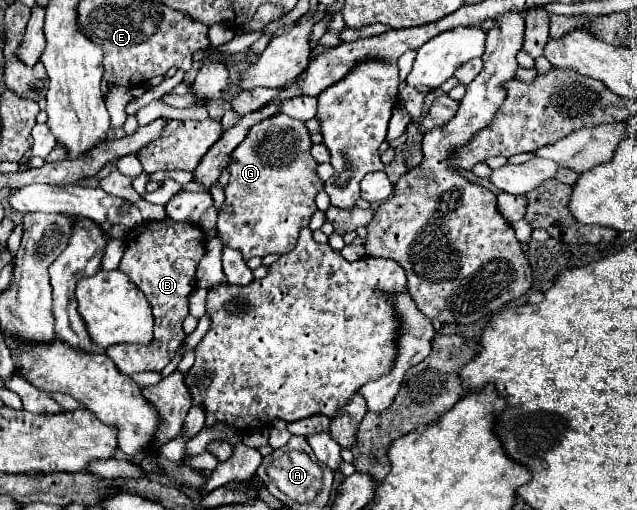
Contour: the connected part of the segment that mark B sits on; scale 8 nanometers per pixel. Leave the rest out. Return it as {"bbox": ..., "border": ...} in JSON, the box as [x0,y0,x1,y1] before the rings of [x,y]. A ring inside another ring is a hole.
{"bbox":[106,218,206,374],"border":[[[164,218],[160,222],[142,222],[140,226],[132,228],[126,236],[126,250],[120,262],[120,270],[126,272],[132,282],[144,292],[148,304],[152,306],[152,314],[154,314],[154,338],[150,344],[114,344],[106,350],[106,354],[112,358],[112,362],[116,364],[116,368],[122,374],[134,374],[134,372],[146,372],[146,370],[154,370],[160,372],[178,352],[178,346],[184,340],[184,332],[182,332],[182,322],[188,316],[188,296],[192,294],[194,286],[196,286],[196,266],[200,262],[200,258],[206,252],[206,234],[202,232],[202,228],[198,224],[192,222],[176,222],[170,218]]]}

